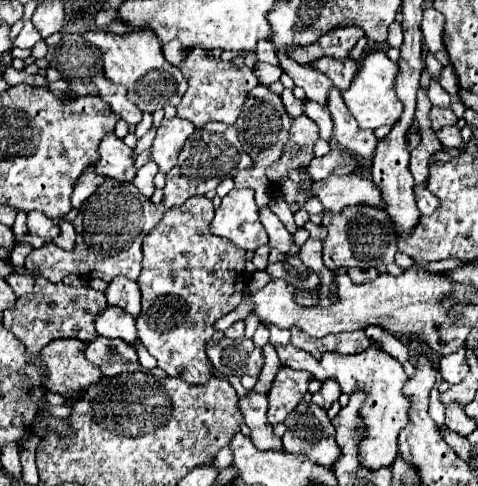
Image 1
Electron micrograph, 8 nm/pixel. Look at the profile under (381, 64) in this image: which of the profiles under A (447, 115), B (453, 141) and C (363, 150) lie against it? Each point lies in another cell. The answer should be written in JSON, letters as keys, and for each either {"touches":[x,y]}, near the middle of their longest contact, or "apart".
{"A":"apart","B":"apart","C":{"touches":[352,116]}}

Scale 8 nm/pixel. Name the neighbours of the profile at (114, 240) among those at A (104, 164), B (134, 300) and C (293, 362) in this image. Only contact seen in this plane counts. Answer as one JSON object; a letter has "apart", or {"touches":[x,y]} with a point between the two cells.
{"A":{"touches":[119,181]},"B":{"touches":[123,276]},"C":"apart"}

